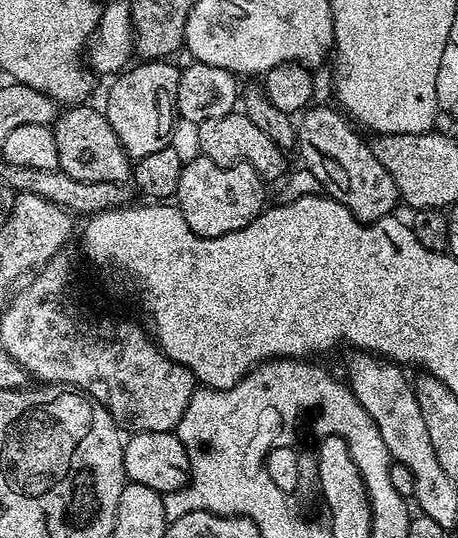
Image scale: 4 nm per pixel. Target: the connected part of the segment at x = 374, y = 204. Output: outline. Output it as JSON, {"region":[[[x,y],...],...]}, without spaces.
{"region":[[[311,107],[298,118],[297,121],[297,153],[303,156],[303,161],[307,164],[307,169],[319,180],[319,185],[326,196],[340,201],[347,206],[347,210],[352,213],[358,221],[364,223],[376,221],[382,217],[394,214],[395,205],[400,204],[397,183],[393,183],[393,175],[381,167],[377,155],[373,155],[370,144],[355,134],[356,126],[338,108],[315,109]]]}

